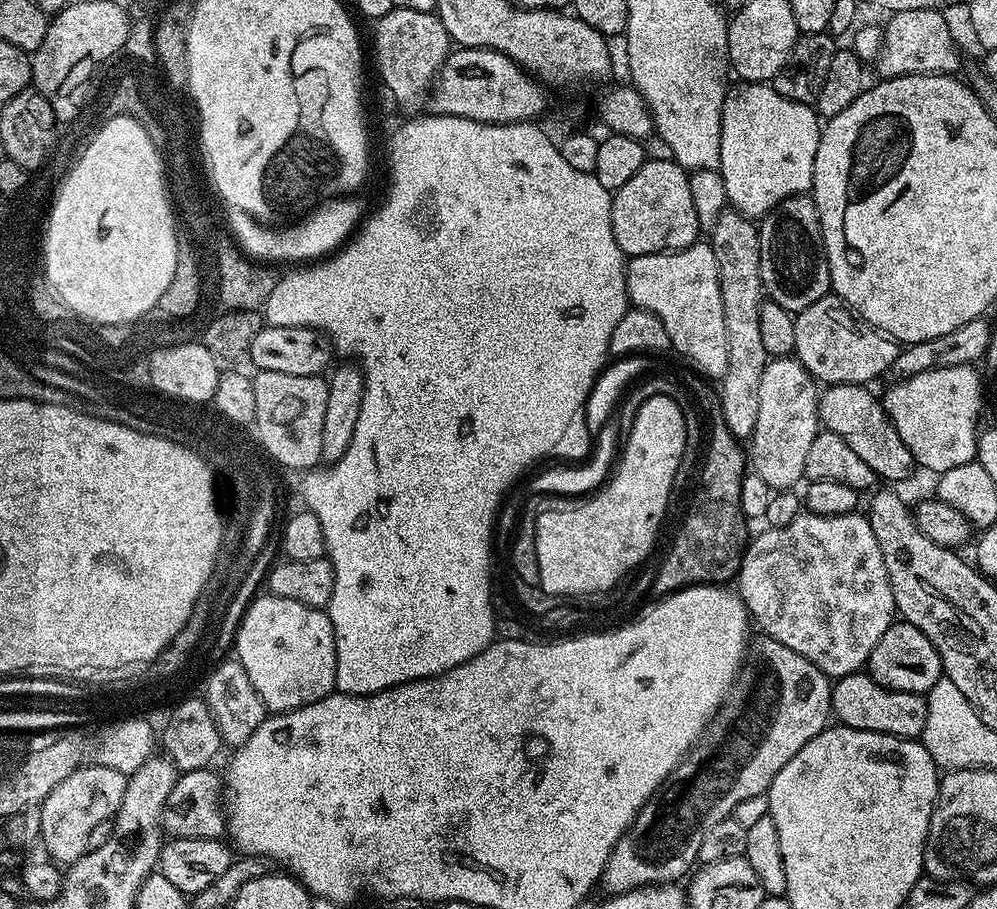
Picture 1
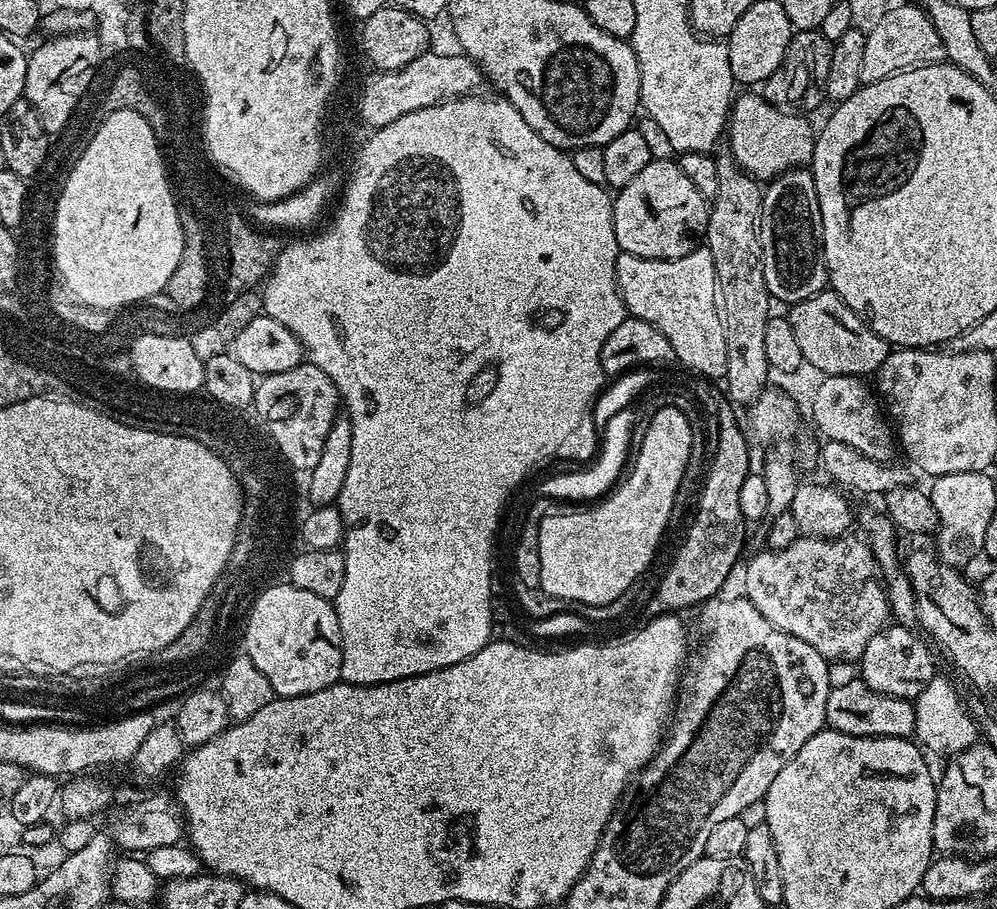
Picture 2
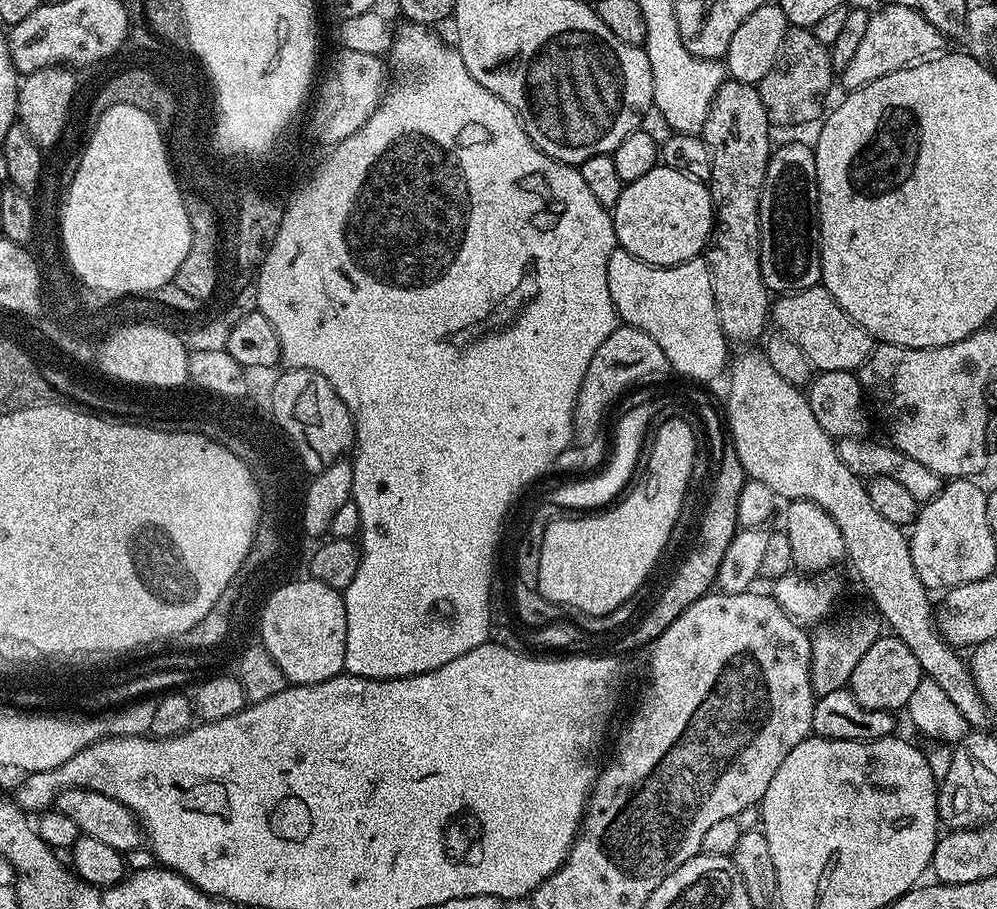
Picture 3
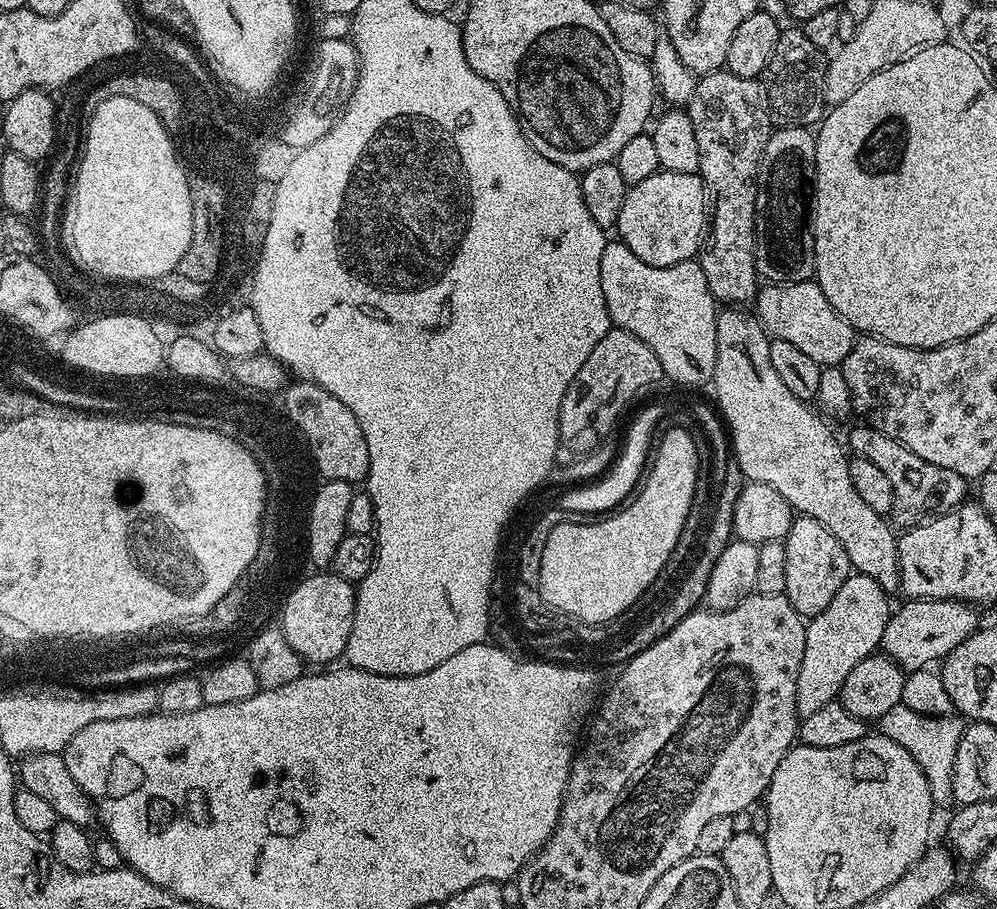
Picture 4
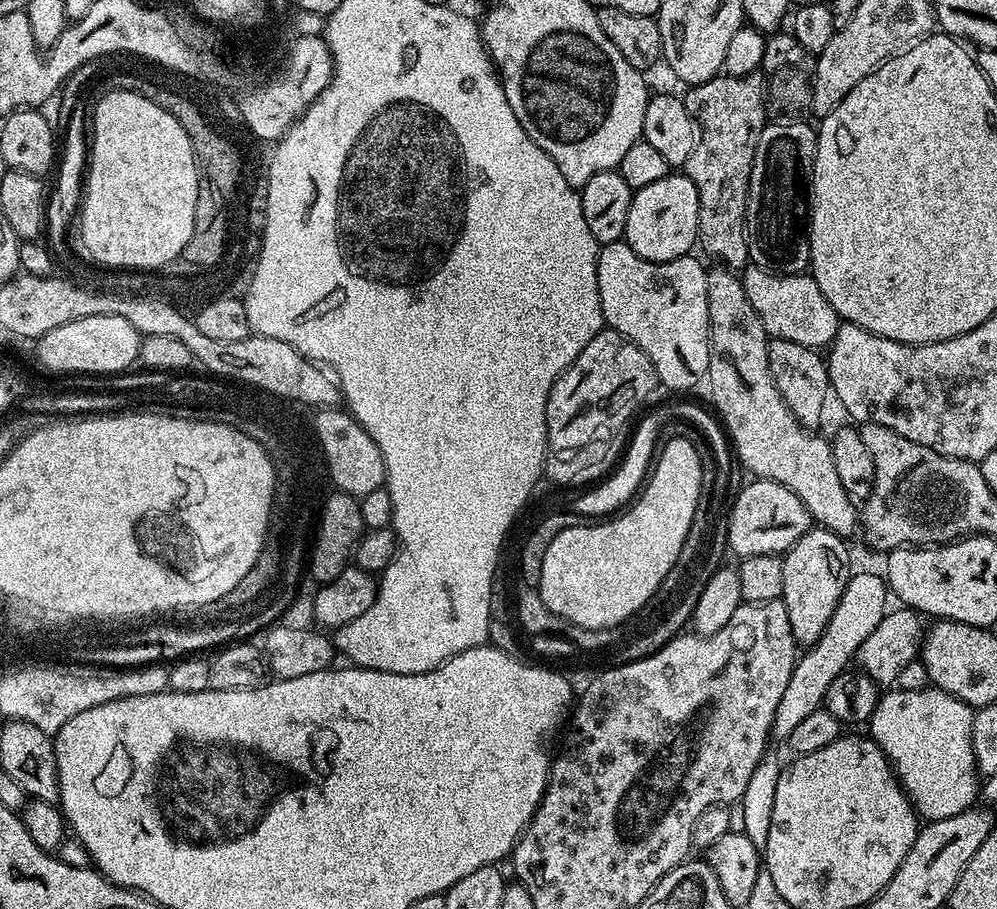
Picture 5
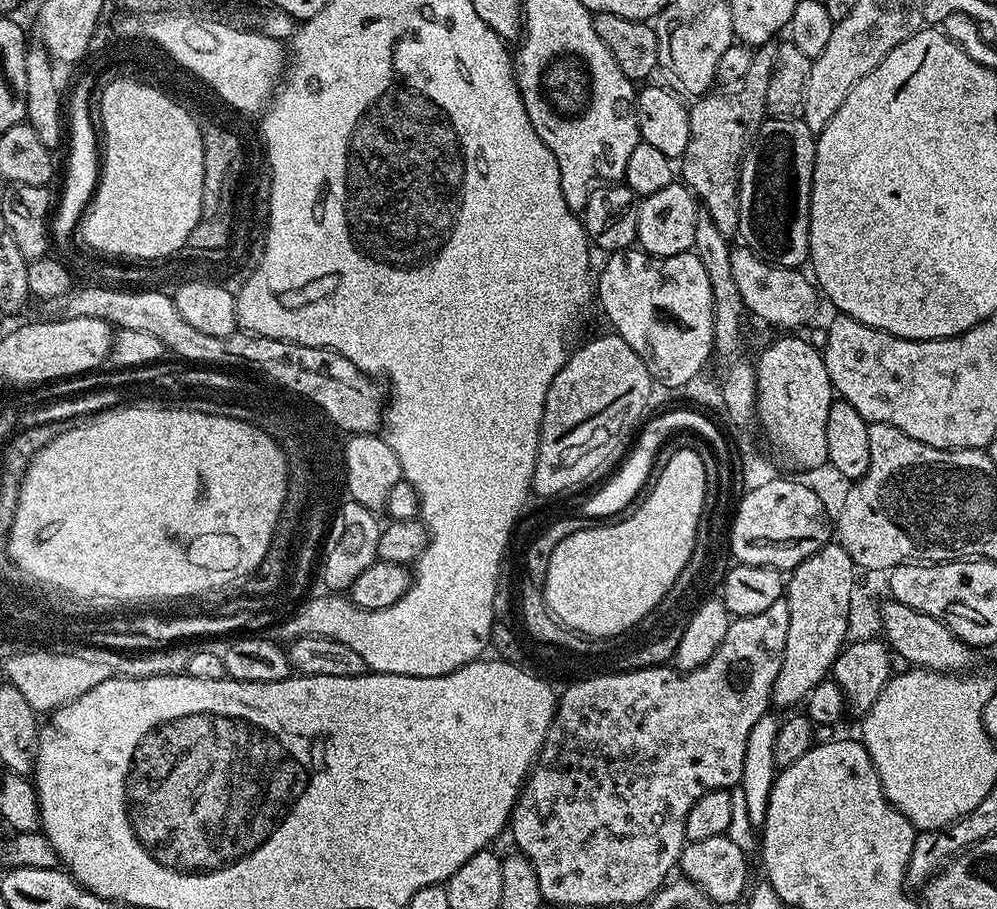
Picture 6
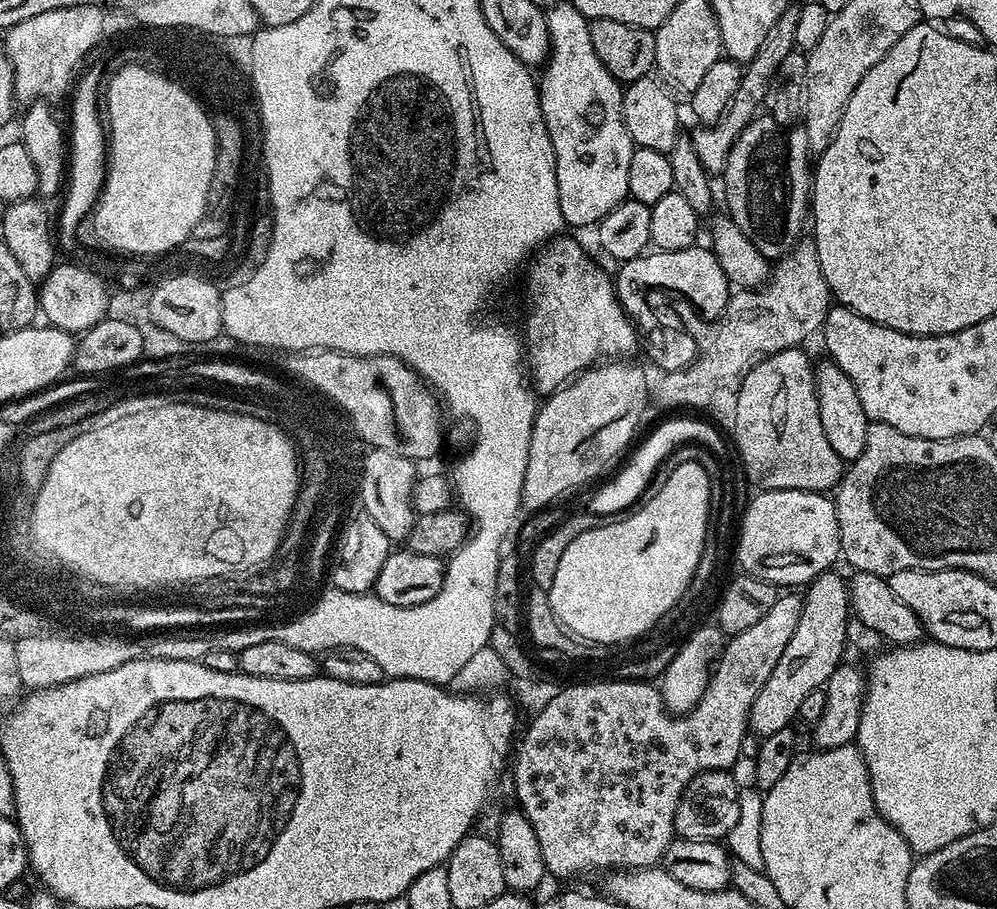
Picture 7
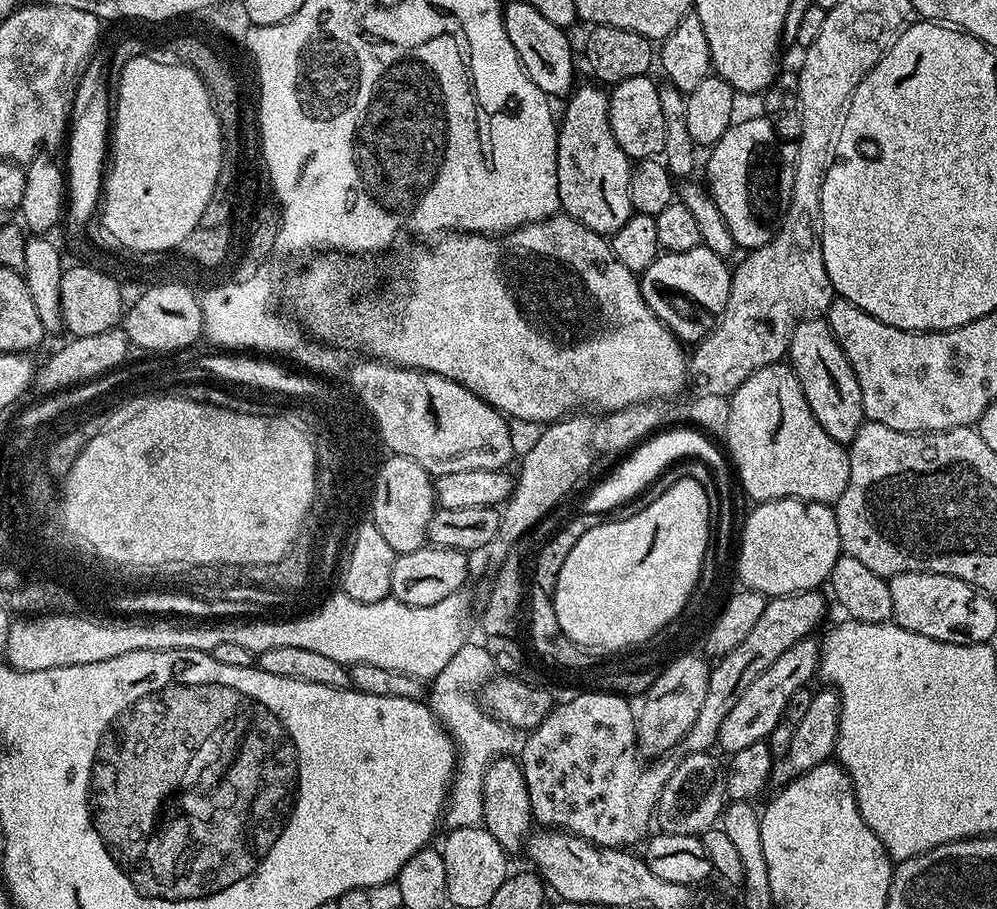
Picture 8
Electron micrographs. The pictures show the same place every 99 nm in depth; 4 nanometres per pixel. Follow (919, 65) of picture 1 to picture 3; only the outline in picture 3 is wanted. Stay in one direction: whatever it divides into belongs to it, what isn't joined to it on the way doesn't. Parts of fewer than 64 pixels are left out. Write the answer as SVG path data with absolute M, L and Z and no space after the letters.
M892 2L885 6L877 7L870 15L870 26L866 26L866 34L854 50L854 58L846 62L843 72L839 73L838 80L845 84L845 89L855 90L874 82L878 78L886 78L886 74L894 74L898 70L908 67L909 64L919 64L921 60L927 60L939 56L945 51L946 38L918 10L910 6L902 6L899 2Z

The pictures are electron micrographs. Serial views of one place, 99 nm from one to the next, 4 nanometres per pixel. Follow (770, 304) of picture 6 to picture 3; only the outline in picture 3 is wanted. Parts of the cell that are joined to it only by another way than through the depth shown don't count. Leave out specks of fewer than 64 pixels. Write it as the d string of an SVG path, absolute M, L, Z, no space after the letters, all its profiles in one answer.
M822 286L807 288L801 292L789 292L781 295L780 300L771 305L770 316L783 335L790 337L798 346L802 346L802 354L810 358L813 369L824 371L848 371L855 373L866 362L872 353L874 341L872 335L858 322L854 322L834 302L834 298Z

